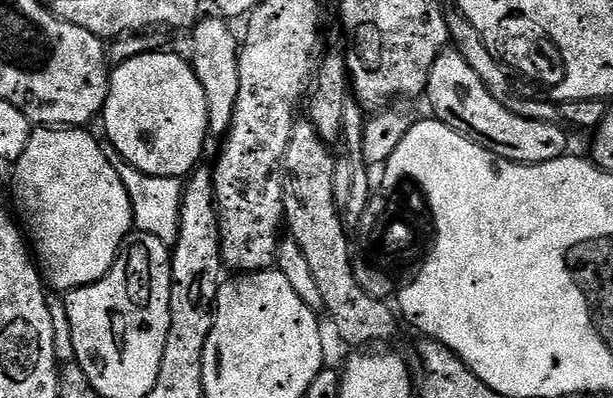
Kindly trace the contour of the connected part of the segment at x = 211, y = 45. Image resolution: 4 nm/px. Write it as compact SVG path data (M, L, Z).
M210 16L196 23L191 29L192 56L190 63L198 82L202 82L202 90L206 94L206 114L208 130L213 137L223 138L230 130L230 122L234 118L234 106L238 100L238 57L240 44L238 36L232 33L233 25L219 17Z

